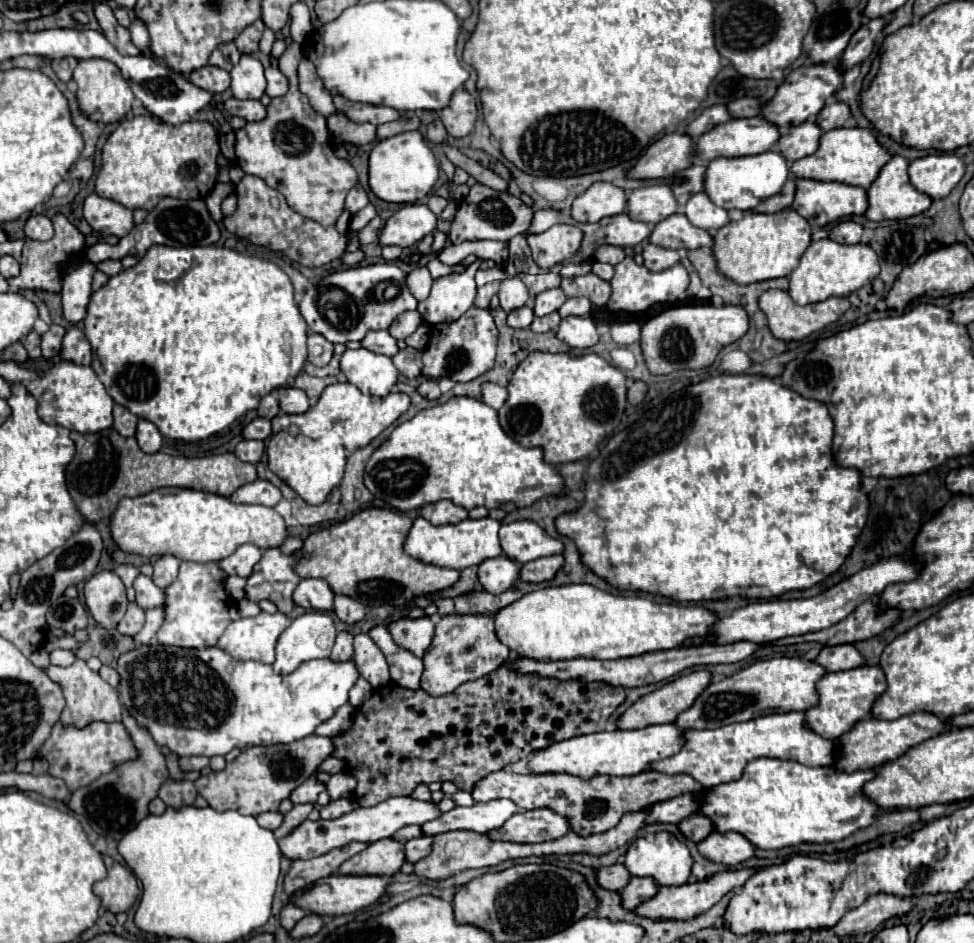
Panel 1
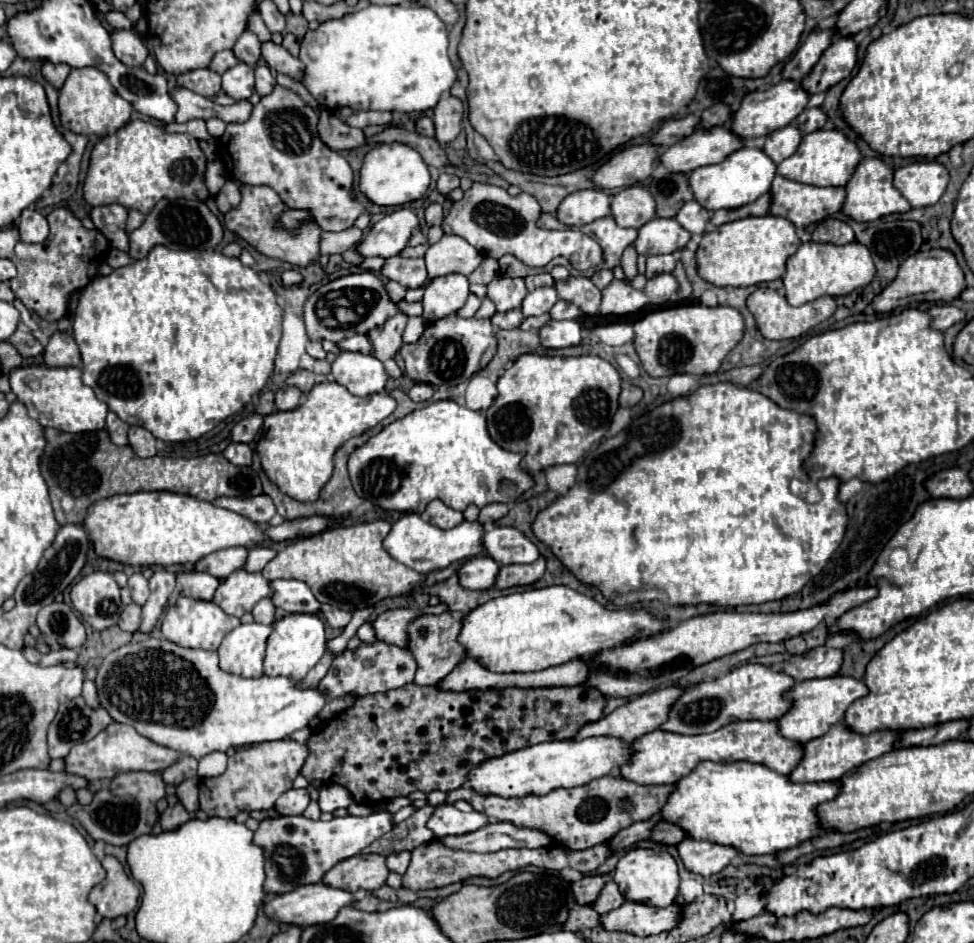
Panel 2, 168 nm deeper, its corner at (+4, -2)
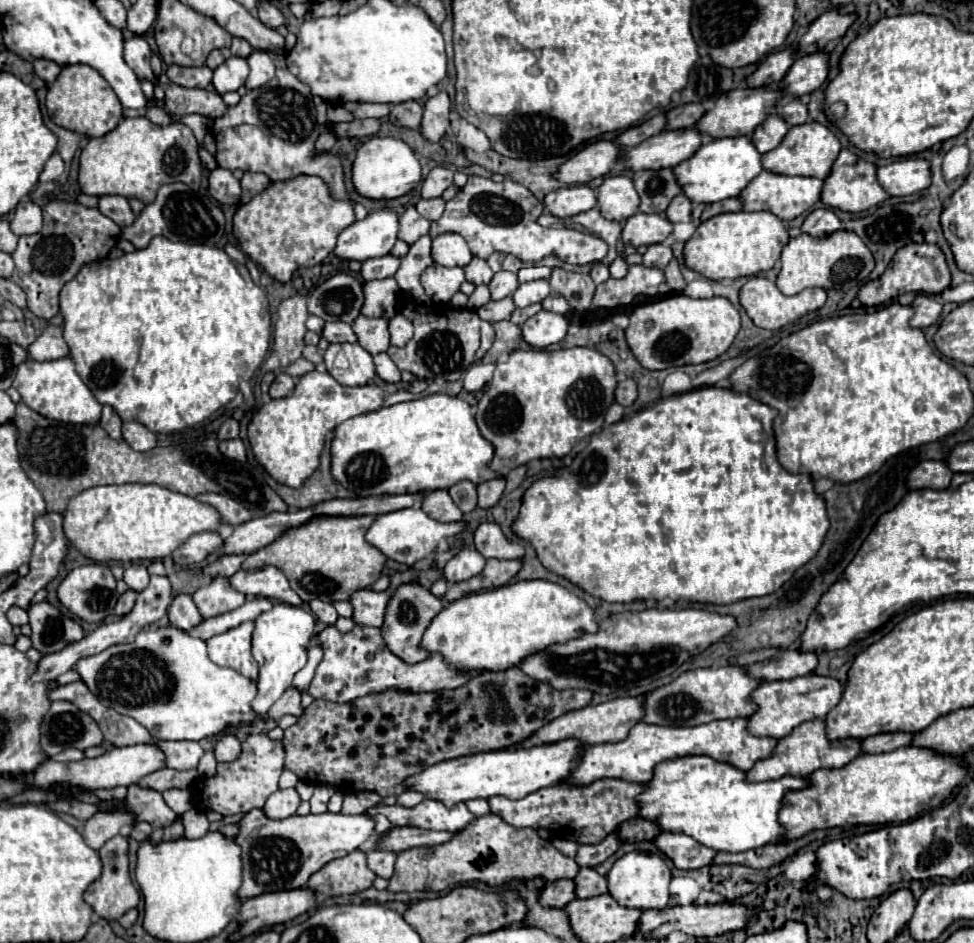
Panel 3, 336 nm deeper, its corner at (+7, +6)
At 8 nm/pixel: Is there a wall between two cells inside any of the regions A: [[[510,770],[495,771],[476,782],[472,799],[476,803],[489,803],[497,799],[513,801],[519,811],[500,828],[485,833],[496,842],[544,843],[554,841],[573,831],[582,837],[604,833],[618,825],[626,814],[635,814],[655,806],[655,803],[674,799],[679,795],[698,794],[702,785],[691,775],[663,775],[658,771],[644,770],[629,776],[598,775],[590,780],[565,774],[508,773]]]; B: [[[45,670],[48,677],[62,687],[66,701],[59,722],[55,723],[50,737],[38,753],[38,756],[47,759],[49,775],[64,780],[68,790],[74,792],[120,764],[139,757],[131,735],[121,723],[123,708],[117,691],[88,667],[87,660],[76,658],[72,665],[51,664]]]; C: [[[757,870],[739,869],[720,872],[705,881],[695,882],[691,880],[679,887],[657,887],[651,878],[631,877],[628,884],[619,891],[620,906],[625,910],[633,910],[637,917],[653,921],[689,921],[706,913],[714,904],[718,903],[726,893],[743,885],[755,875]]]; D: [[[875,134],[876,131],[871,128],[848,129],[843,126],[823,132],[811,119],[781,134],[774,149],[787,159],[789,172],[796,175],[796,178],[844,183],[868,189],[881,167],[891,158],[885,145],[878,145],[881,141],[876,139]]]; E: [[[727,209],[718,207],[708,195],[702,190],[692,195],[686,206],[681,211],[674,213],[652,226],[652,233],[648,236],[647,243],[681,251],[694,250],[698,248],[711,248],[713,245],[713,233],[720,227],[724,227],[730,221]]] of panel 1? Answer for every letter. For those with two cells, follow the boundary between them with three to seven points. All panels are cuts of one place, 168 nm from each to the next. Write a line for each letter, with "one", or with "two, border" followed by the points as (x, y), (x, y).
A: two, border (519, 810), (550, 808), (567, 821), (570, 830)
B: two, border (58, 722), (63, 726), (69, 725), (78, 728), (95, 721), (120, 722)
C: two, border (658, 887), (652, 896), (645, 898), (633, 910)
D: two, border (823, 132), (819, 136), (817, 147), (813, 152), (789, 164)
E: two, border (681, 210), (695, 226), (704, 228), (712, 233)

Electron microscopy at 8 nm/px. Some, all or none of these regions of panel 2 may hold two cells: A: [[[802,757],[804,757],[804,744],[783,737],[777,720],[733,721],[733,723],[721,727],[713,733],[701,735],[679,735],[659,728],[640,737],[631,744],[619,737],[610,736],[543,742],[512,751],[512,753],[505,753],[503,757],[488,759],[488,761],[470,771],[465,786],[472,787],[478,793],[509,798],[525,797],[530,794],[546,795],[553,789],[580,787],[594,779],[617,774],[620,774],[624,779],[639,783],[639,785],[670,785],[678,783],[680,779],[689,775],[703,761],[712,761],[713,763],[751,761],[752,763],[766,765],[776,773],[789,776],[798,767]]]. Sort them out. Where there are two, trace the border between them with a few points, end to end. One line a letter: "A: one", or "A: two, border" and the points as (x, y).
A: two, border (631, 743), (633, 753), (629, 757), (629, 762), (619, 769), (619, 773)

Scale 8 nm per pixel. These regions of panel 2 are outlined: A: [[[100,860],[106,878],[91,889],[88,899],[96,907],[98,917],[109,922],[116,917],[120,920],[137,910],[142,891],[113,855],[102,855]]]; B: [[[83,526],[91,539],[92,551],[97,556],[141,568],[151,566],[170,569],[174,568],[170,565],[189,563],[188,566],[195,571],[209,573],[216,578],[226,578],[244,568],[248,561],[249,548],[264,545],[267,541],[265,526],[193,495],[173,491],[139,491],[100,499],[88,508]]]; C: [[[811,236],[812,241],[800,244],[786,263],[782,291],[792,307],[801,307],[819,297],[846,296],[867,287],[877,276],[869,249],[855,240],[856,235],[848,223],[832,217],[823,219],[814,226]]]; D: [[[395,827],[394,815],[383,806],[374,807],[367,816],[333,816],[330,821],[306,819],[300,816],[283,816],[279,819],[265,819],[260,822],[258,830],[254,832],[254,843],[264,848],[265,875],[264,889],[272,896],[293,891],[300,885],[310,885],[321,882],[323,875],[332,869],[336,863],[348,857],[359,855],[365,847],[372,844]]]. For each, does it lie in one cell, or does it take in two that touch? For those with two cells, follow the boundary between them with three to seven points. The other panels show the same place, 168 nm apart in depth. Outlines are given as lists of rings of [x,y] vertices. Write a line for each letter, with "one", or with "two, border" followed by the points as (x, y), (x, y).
A: one
B: two, border (248, 548), (244, 546), (222, 548), (210, 552), (191, 566)
C: two, border (812, 240), (839, 245), (854, 240)
D: one

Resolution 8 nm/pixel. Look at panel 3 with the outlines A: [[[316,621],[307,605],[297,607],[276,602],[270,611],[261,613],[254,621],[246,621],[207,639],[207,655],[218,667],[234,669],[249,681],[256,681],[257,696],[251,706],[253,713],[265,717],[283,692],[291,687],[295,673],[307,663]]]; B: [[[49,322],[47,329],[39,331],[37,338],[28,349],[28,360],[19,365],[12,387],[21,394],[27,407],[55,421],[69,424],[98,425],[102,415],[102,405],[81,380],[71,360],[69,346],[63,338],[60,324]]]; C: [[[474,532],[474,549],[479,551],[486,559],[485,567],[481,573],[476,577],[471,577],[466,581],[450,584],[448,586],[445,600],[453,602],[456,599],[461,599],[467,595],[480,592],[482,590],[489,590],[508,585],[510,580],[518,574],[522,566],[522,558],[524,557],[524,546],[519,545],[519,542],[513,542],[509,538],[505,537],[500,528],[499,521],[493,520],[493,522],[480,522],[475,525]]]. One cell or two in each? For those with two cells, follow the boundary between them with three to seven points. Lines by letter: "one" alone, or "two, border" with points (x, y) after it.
A: two, border (254, 621), (250, 646), (251, 654), (258, 667), (256, 681)
B: two, border (69, 356), (43, 361), (28, 358)
C: two, border (486, 560), (488, 558), (518, 558), (521, 560)

